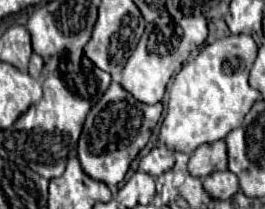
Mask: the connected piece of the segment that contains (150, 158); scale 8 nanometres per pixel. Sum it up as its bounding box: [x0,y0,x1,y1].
[139,147,175,177]

